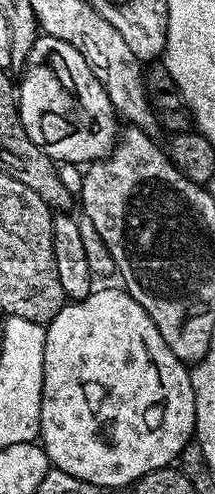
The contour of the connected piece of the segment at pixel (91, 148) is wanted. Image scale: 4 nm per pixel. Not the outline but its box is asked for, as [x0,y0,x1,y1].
[18,36,122,164]

